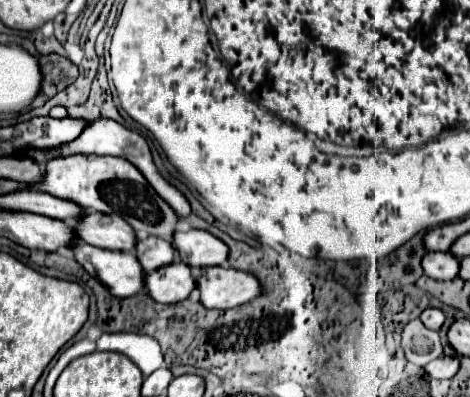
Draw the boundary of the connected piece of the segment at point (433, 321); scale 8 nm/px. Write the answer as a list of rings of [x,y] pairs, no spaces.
[[[426,309],[422,315],[420,315],[420,319],[422,319],[422,323],[426,325],[426,327],[430,327],[430,329],[440,329],[442,325],[444,325],[444,321],[446,321],[446,317],[444,317],[444,313],[440,311],[440,309]]]

